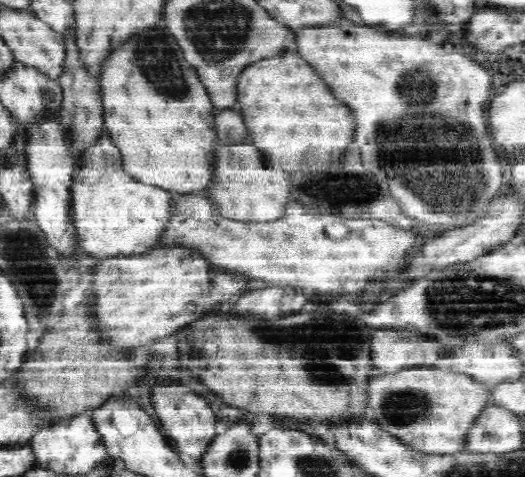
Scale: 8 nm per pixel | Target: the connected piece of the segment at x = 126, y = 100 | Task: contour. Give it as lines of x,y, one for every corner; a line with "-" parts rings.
164,22
158,23
158,28
152,32
144,32
144,36
136,36
130,40
124,48
120,48
115,52
112,59
104,64
104,70
100,74
99,85
101,92
101,101
104,109
104,124
106,133
116,142
116,146
121,150
123,158
123,169
130,177
140,181
142,184
154,185
167,191
175,190
181,195
208,195
215,186
216,181
216,146
220,143
218,133
216,133
216,119
218,111
206,85
202,83
202,79
198,76
197,70
185,59
180,46
176,44
175,38
170,36
170,31
166,28

